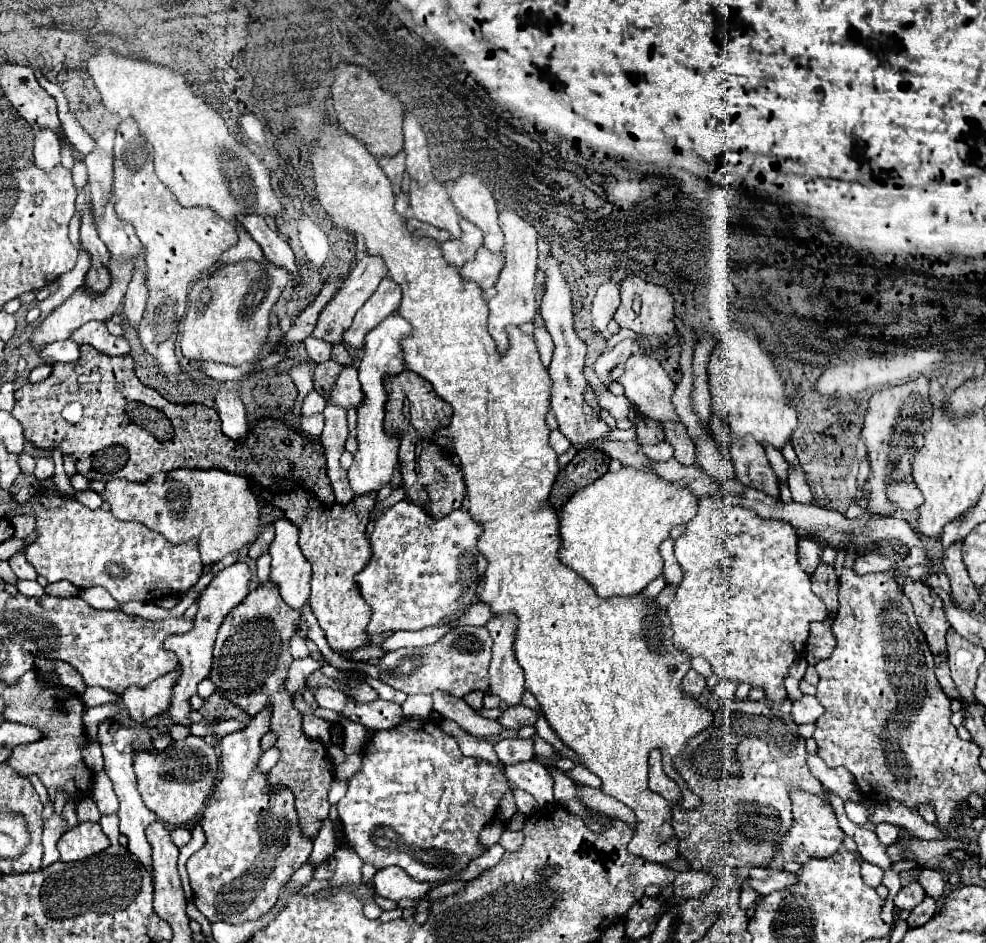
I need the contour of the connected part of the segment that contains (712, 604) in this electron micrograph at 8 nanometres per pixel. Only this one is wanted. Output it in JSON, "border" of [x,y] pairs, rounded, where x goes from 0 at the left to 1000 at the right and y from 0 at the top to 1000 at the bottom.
{"border":[[[687,337],[683,339],[685,346],[689,348],[689,354],[695,361],[691,375],[693,401],[683,418],[683,428],[691,448],[697,452],[699,462],[707,471],[705,490],[723,507],[727,507],[733,513],[733,517],[737,517],[739,526],[735,526],[735,530],[711,528],[707,545],[697,554],[695,564],[685,573],[685,592],[693,602],[693,617],[687,624],[685,636],[676,643],[676,655],[681,657],[681,668],[683,668],[681,681],[687,689],[697,694],[699,698],[719,700],[727,717],[745,721],[747,725],[760,723],[762,730],[772,730],[776,734],[776,742],[784,747],[792,747],[800,742],[800,736],[794,727],[794,719],[800,717],[800,708],[804,706],[804,702],[814,696],[820,662],[825,657],[837,657],[839,647],[837,641],[831,636],[831,632],[827,632],[823,626],[823,611],[810,600],[810,592],[808,592],[810,571],[808,566],[804,566],[804,560],[792,551],[770,549],[764,541],[756,541],[747,537],[745,526],[754,515],[745,509],[743,490],[727,473],[727,469],[711,456],[709,445],[701,435],[701,422],[699,422],[703,411],[701,378],[703,378],[705,358],[701,354],[701,348],[693,346]]]}

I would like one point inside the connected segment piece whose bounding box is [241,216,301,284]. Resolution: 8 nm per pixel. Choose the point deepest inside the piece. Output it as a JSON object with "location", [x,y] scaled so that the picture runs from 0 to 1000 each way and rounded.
{"location":[281,266]}

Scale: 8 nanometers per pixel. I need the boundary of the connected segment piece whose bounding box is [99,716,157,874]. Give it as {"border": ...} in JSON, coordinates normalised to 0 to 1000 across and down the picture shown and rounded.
{"border":[[[159,759],[153,761],[149,768],[144,770],[137,770],[137,772],[125,772],[119,776],[119,780],[111,780],[109,778],[109,772],[111,772],[111,766],[113,764],[106,764],[102,770],[100,770],[100,789],[102,789],[102,795],[104,795],[104,804],[106,804],[106,819],[109,823],[113,825],[115,829],[115,836],[117,836],[117,842],[121,846],[121,870],[123,870],[123,884],[127,884],[131,889],[131,903],[137,906],[141,910],[141,914],[147,918],[147,923],[151,927],[155,927],[155,912],[153,912],[153,895],[147,887],[147,878],[153,876],[155,872],[159,872],[159,863],[155,859],[151,859],[139,838],[139,825],[137,825],[137,819],[135,819],[135,812],[133,812],[133,797],[135,793],[141,793],[141,791],[149,791],[151,789],[151,778],[149,778],[149,772],[158,771]]]}

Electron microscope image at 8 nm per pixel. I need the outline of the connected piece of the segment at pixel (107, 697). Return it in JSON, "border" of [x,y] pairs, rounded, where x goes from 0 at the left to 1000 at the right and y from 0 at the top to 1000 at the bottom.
{"border":[[[88,730],[82,736],[82,742],[86,744],[86,749],[102,749],[106,744],[119,744],[121,736],[117,736],[113,732],[106,732],[106,730]]]}

